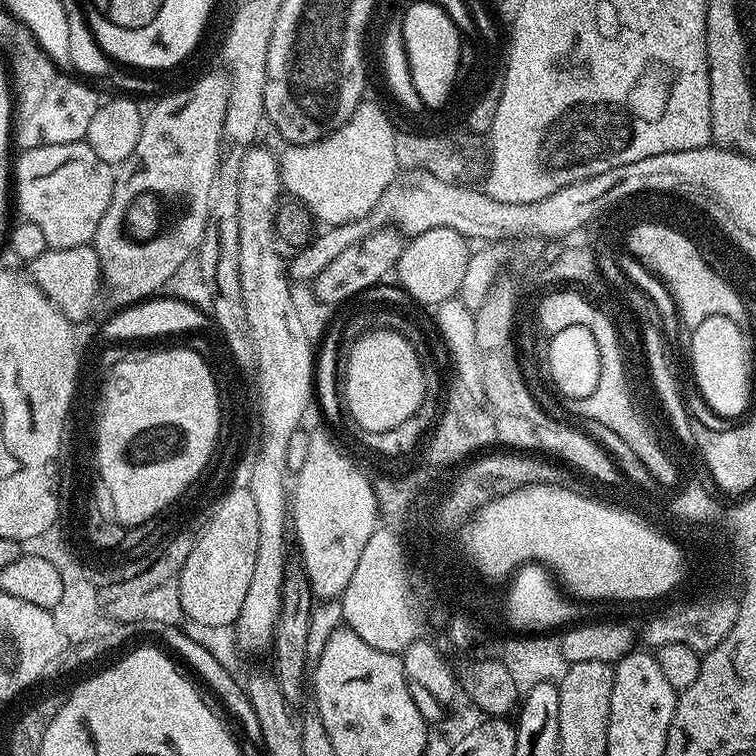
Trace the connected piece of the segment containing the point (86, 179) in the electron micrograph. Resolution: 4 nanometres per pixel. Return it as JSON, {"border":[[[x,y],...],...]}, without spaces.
{"border":[[[87,142],[38,146],[21,151],[19,155],[14,160],[14,204],[20,207],[19,215],[42,229],[49,248],[77,248],[91,244],[98,222],[102,222],[102,214],[106,214],[106,206],[110,206],[110,194],[116,181],[113,165],[102,162]]]}

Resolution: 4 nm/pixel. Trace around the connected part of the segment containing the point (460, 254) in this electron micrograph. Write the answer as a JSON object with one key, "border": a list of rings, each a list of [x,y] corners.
{"border":[[[426,230],[411,237],[405,243],[396,262],[394,276],[420,304],[437,306],[446,299],[455,297],[463,289],[464,279],[469,274],[470,244],[458,230]]]}

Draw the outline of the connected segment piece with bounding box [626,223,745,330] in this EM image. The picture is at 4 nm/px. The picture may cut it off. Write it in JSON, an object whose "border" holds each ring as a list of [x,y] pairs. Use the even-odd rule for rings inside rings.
{"border":[[[646,223],[638,225],[636,230],[626,237],[626,244],[628,244],[627,255],[650,269],[654,275],[659,276],[661,282],[668,287],[668,293],[672,295],[672,300],[676,303],[679,323],[683,327],[685,324],[685,329],[697,328],[699,324],[706,322],[706,318],[715,316],[730,318],[737,322],[743,321],[743,298],[745,297],[737,291],[731,279],[723,280],[724,276],[712,268],[709,257],[702,251],[701,245],[687,237],[686,234],[677,232],[668,223]]]}

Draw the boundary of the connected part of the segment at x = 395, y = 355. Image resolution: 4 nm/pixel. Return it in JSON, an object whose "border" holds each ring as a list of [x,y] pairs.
{"border":[[[376,327],[353,339],[350,346],[352,349],[346,352],[346,359],[342,364],[343,407],[362,430],[367,432],[394,430],[423,405],[426,373],[424,374],[424,368],[420,365],[422,356],[416,352],[416,346],[400,332]]]}

